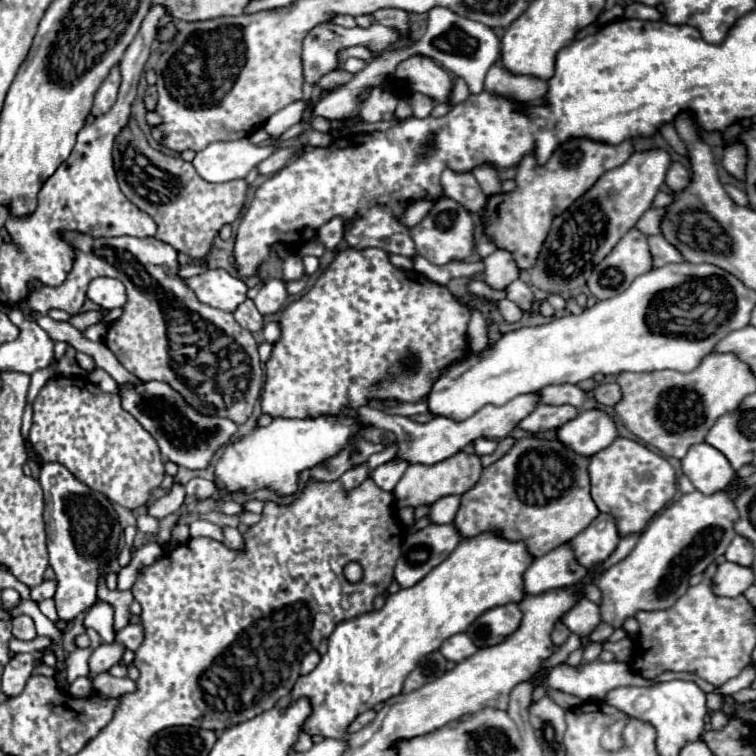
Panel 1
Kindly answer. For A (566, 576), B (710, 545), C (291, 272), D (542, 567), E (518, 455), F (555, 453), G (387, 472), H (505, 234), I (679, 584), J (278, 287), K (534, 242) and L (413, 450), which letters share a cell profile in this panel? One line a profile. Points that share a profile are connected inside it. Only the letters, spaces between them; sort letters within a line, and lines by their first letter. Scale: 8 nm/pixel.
A D
B I
C
E F
G
H K
J
L

